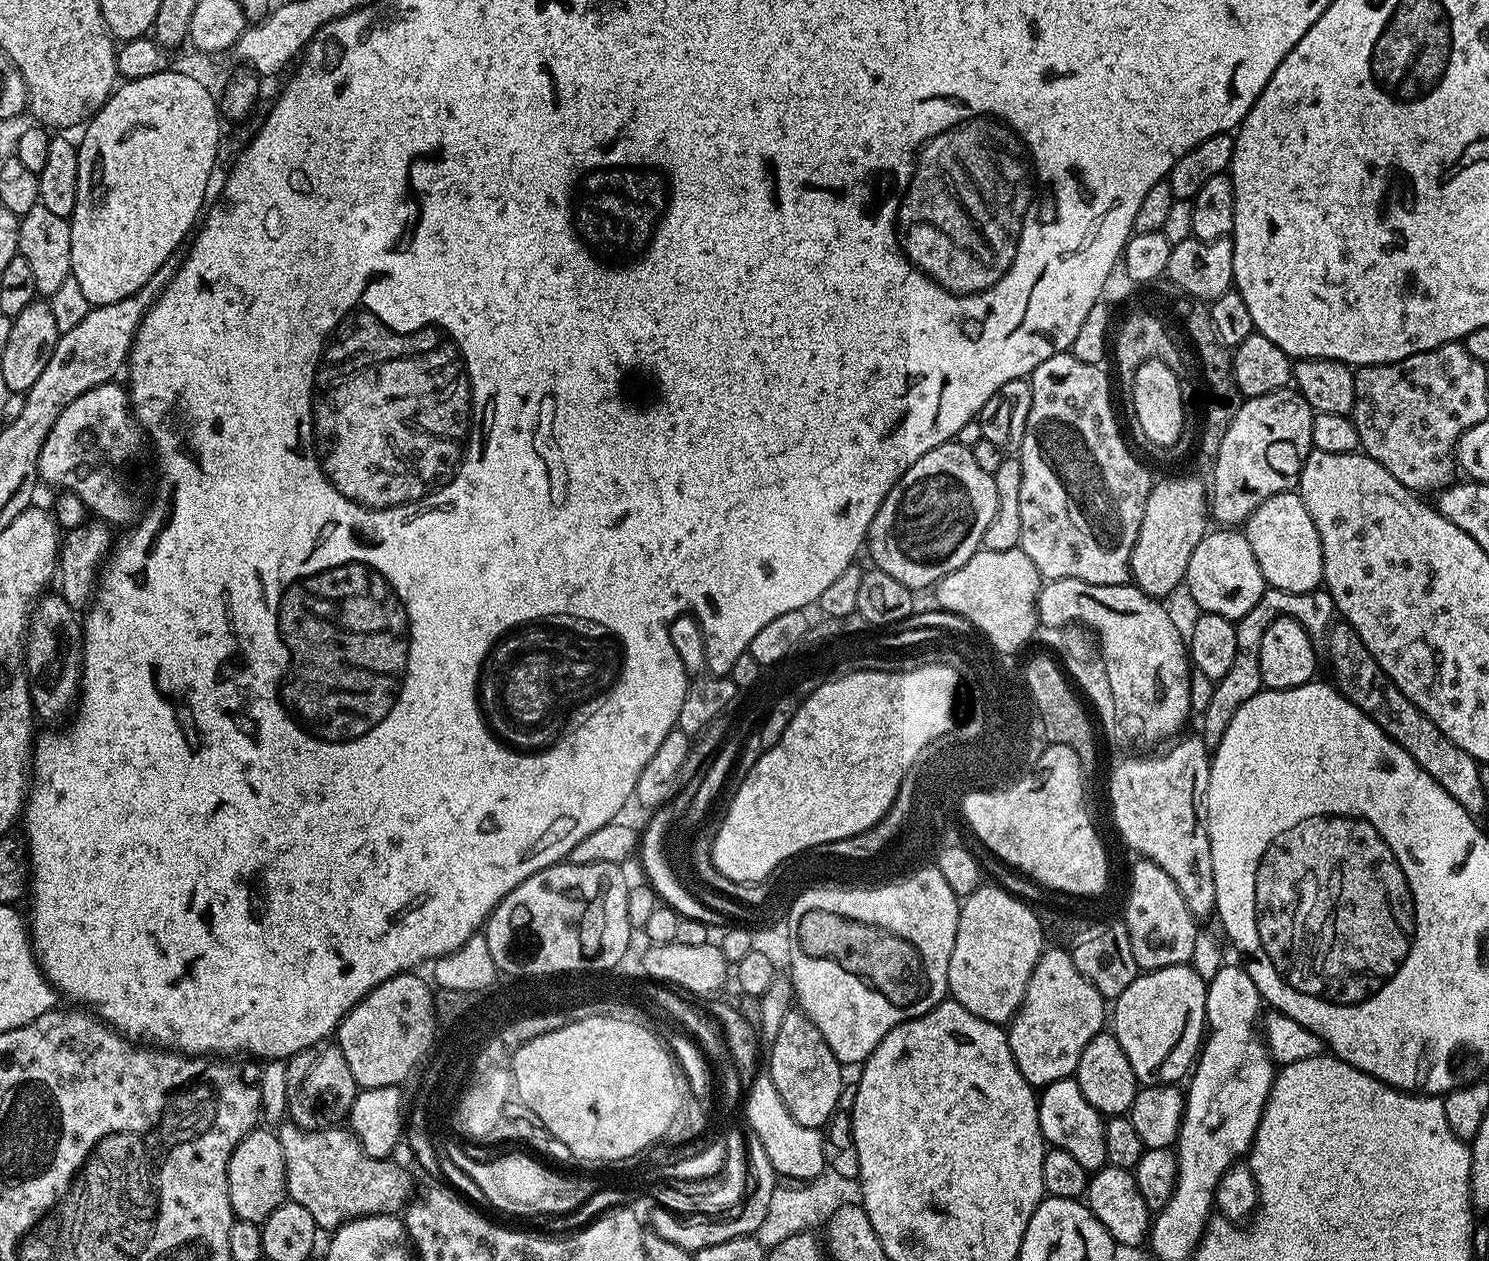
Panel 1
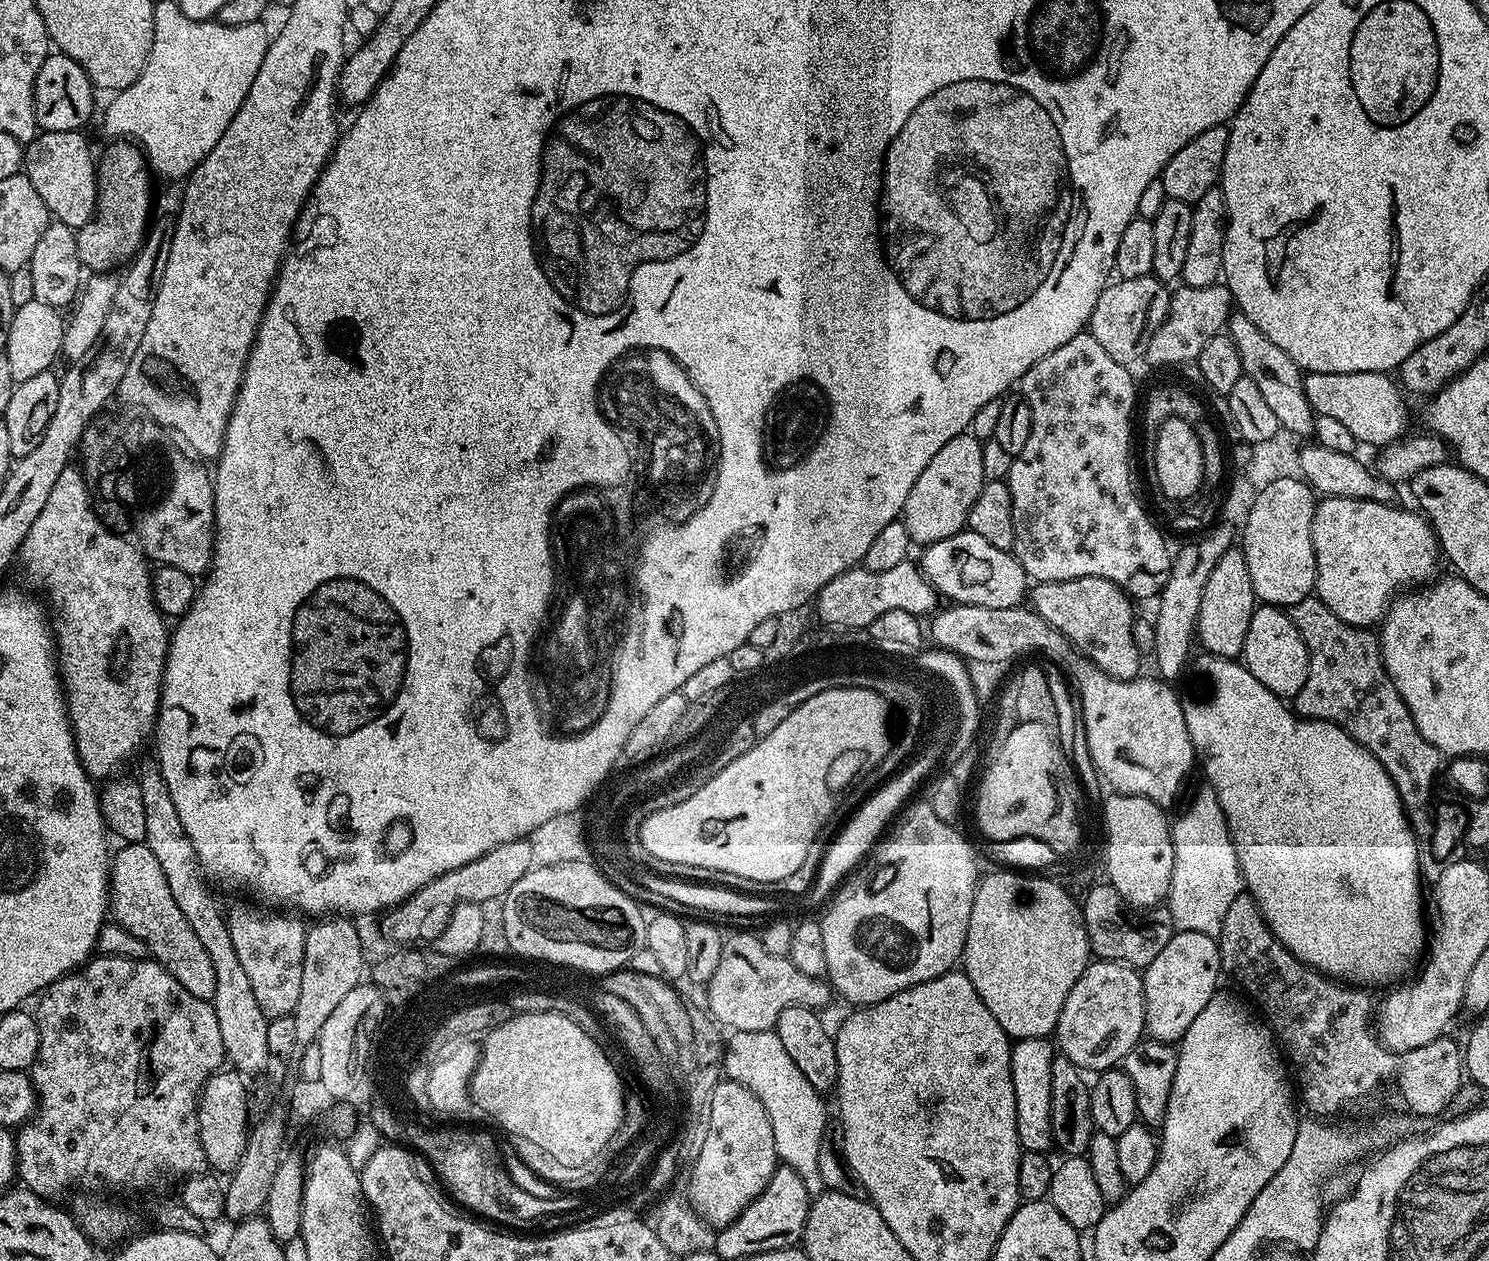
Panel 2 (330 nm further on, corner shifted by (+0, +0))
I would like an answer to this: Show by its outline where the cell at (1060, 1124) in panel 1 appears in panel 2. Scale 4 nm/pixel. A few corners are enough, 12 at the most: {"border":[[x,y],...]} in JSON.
{"border":[[1016,1040],[1018,1138],[1026,1152],[1053,1147],[1050,1066],[1053,1041]]}

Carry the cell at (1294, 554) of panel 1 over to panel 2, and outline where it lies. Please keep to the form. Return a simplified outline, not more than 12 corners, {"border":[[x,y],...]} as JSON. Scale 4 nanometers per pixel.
{"border":[[1326,496],[1312,523],[1315,595],[1379,625],[1442,552],[1428,517]]}

